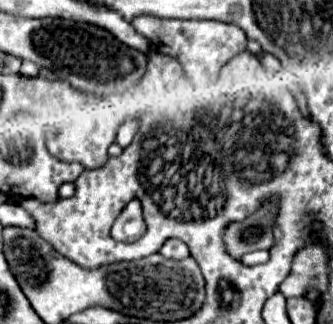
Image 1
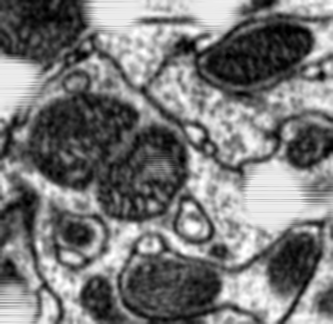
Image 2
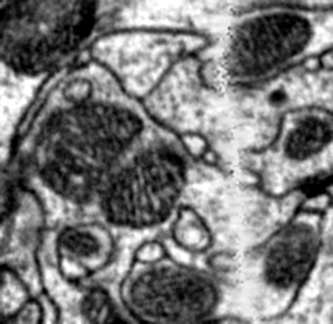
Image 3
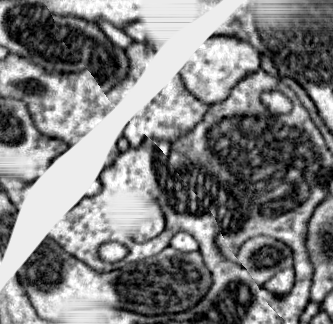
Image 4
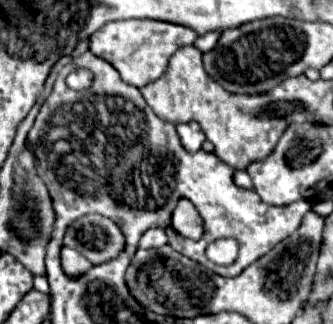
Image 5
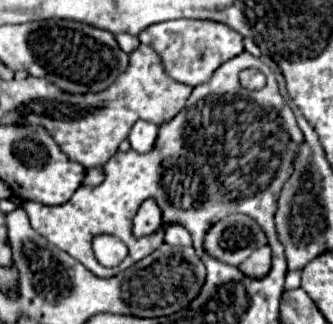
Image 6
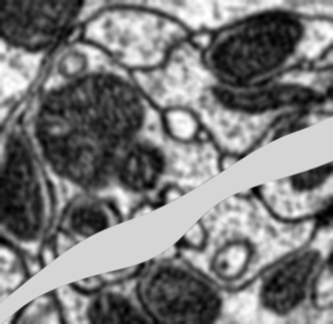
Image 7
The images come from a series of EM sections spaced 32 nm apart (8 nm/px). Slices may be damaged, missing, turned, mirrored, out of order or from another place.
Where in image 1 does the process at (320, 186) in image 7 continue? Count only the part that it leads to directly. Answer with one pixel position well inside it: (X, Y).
(9, 151)

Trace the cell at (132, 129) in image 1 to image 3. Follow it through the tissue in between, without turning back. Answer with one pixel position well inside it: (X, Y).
(196, 145)

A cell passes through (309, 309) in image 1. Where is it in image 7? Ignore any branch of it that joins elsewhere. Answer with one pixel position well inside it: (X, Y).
(40, 323)

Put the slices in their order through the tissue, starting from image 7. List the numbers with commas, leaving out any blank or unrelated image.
7, 6, 5, 4, 3, 2, 1

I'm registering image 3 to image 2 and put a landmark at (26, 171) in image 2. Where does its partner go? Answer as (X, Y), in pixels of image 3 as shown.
(26, 180)

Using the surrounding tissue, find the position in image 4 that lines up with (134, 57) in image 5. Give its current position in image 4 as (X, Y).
(214, 73)

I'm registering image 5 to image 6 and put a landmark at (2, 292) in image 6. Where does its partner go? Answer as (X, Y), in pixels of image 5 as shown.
(330, 292)

